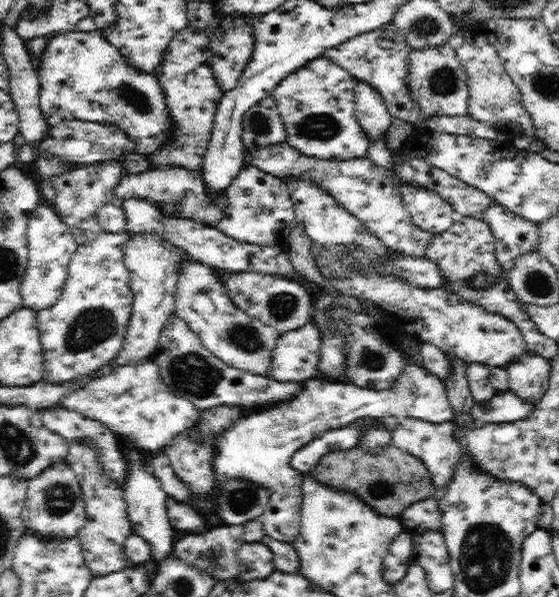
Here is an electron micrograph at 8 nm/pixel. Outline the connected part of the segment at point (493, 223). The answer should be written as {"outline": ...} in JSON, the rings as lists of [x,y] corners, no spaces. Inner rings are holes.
{"outline":[[[492,203],[478,217],[484,220],[496,240],[497,262],[501,266],[501,279],[507,280],[507,272],[520,255],[538,251],[538,224],[513,214],[507,207]]]}

